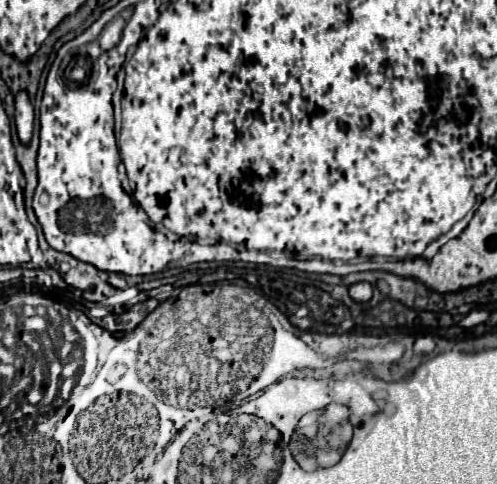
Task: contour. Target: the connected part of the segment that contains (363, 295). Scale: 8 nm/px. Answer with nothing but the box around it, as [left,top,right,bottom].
[349,281,373,301]

